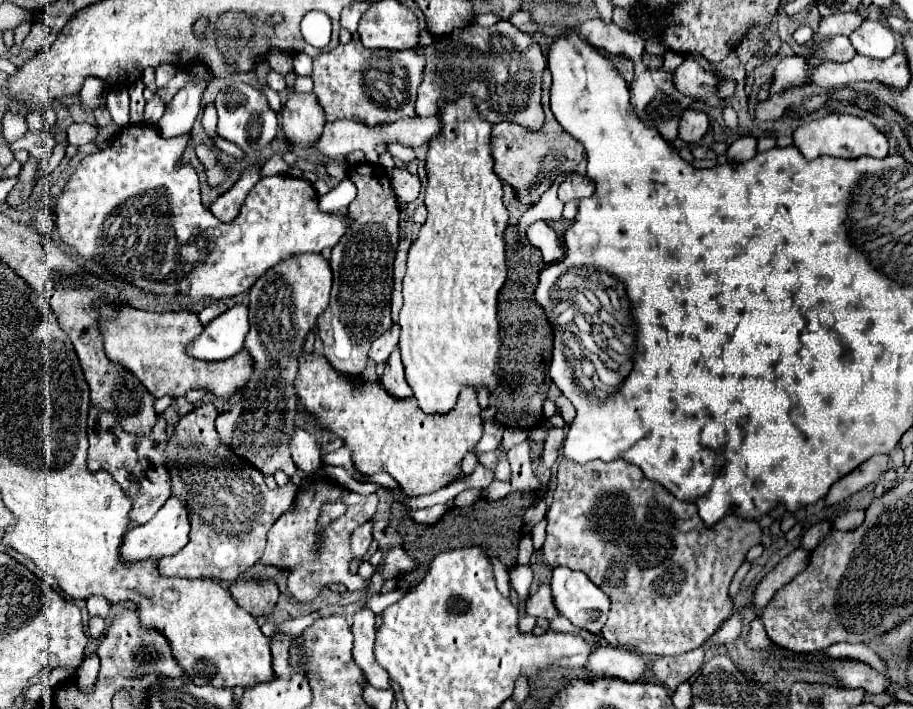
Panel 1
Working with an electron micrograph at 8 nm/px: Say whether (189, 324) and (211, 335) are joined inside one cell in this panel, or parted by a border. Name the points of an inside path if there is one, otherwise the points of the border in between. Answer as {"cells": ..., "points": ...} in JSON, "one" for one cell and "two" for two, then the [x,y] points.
{"cells":"two","points":[[203,326],[200,336],[187,345],[186,352],[188,356],[206,362],[219,362],[235,356],[244,348]]}

